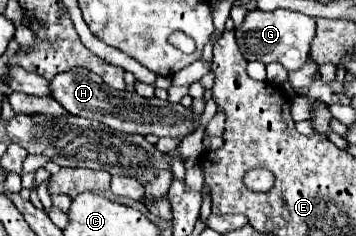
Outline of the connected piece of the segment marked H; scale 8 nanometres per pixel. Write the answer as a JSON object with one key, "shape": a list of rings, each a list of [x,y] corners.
{"shape":[[[71,69],[67,73],[59,73],[55,79],[51,79],[51,93],[55,101],[59,101],[69,113],[85,119],[97,119],[117,131],[141,135],[155,133],[157,137],[185,137],[195,131],[193,109],[185,109],[179,103],[175,105],[169,101],[161,101],[157,97],[145,99],[129,89],[115,91],[107,83],[103,83],[99,75],[87,69]]]}

